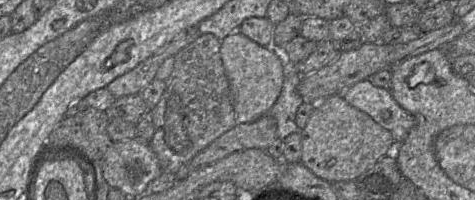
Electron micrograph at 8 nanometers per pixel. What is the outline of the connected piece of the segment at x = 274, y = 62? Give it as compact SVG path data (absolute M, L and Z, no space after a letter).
M235 31L221 40L220 54L230 83L236 123L253 122L268 114L284 82L282 49L275 49L272 45L261 46L240 31Z

